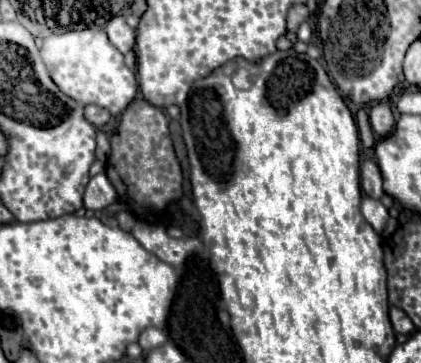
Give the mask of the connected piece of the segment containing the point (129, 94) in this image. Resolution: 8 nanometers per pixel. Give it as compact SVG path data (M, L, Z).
M103 28L69 30L63 34L51 34L41 42L39 54L47 64L51 80L67 94L83 104L97 104L119 116L137 96L137 78L123 62L123 54L111 46Z

